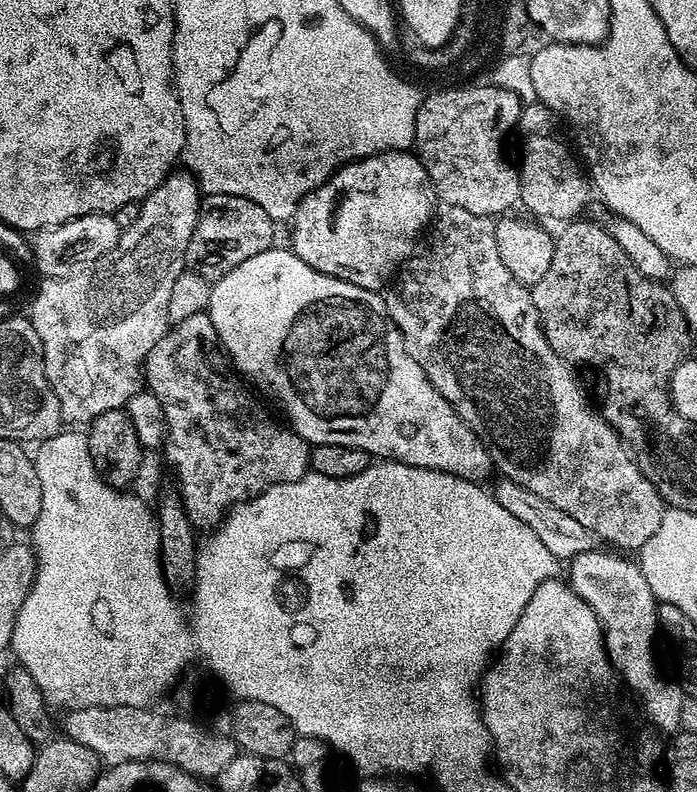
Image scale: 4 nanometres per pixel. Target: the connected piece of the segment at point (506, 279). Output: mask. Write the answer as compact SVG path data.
M444 204L441 209L441 212L439 209L435 213L430 227L423 233L422 239L417 243L412 255L400 265L382 292L388 316L402 334L410 358L414 358L414 362L418 362L418 366L422 366L422 370L426 374L426 378L430 378L434 390L438 390L438 394L442 394L442 398L446 398L446 402L450 402L450 406L460 415L462 422L466 422L466 426L470 426L470 430L474 430L474 434L484 443L484 449L490 454L495 471L501 477L508 477L526 490L538 494L539 497L558 507L559 510L564 510L571 518L592 531L605 545L613 546L618 550L624 550L620 548L638 550L646 542L650 542L654 530L658 530L658 522L662 522L666 511L664 500L653 484L642 474L642 470L630 455L628 445L620 439L619 434L604 421L603 416L594 407L589 393L587 391L584 393L580 389L580 384L576 381L577 373L552 349L550 342L544 337L544 330L540 326L540 315L536 313L529 285L518 282L518 278L514 278L514 274L510 274L510 270L506 270L502 258L498 255L496 220L482 214L470 214L470 210L462 210L462 206Z

